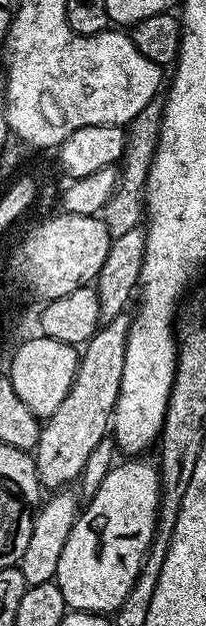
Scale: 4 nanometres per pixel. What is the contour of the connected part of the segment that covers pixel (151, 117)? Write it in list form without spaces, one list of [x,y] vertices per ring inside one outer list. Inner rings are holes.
[[[154,98],[151,103],[144,105],[144,109],[140,109],[140,113],[136,113],[136,117],[125,128],[126,143],[122,146],[122,158],[120,160],[121,166],[124,170],[121,172],[116,189],[112,193],[112,197],[108,197],[106,208],[100,212],[101,219],[106,222],[106,227],[110,230],[111,240],[116,237],[124,237],[124,233],[136,229],[143,222],[146,174],[150,172],[150,166],[154,160],[154,154],[158,148],[158,134],[160,133],[160,125],[162,124],[162,105],[163,100],[161,98]]]

